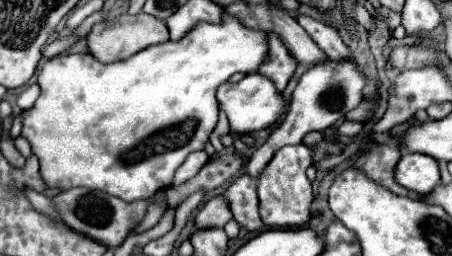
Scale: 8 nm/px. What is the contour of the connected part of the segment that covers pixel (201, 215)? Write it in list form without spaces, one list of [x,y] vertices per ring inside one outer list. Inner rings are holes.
[[[214,197],[208,203],[202,205],[194,219],[194,227],[190,233],[198,229],[214,229],[214,227],[224,227],[232,219],[232,213],[228,213],[228,203],[222,197]]]

